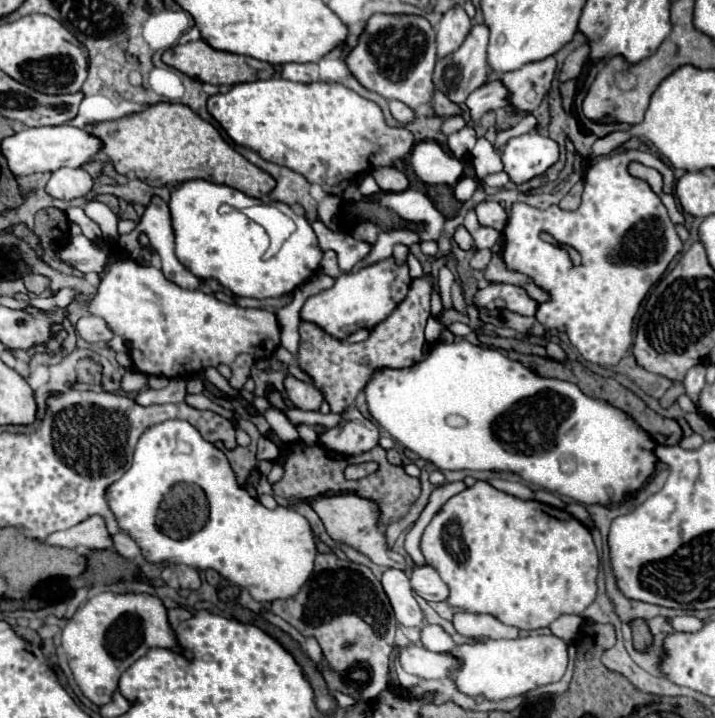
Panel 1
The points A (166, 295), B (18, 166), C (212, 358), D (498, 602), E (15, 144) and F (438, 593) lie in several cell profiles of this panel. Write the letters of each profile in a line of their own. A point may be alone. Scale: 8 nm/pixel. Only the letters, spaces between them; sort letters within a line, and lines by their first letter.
A C
B E
D
F

